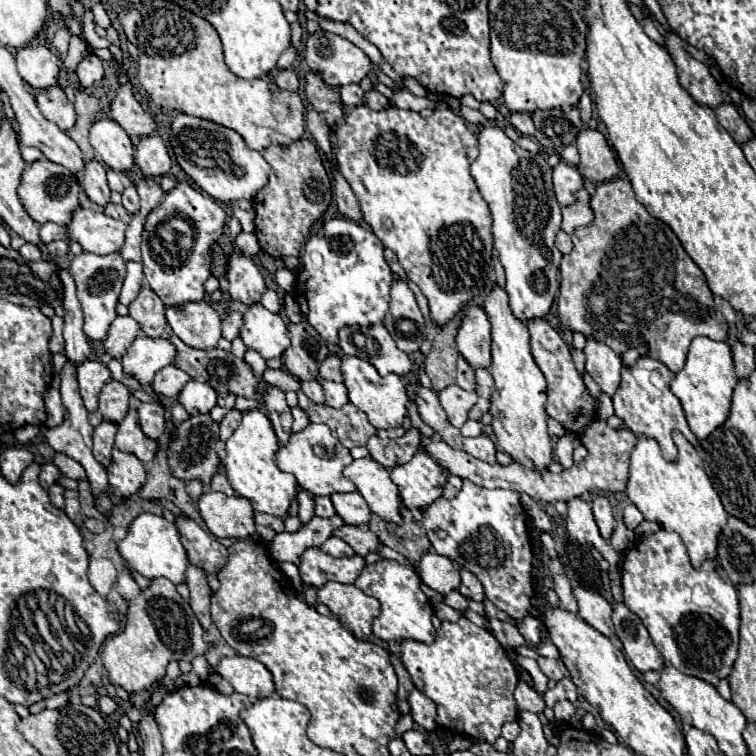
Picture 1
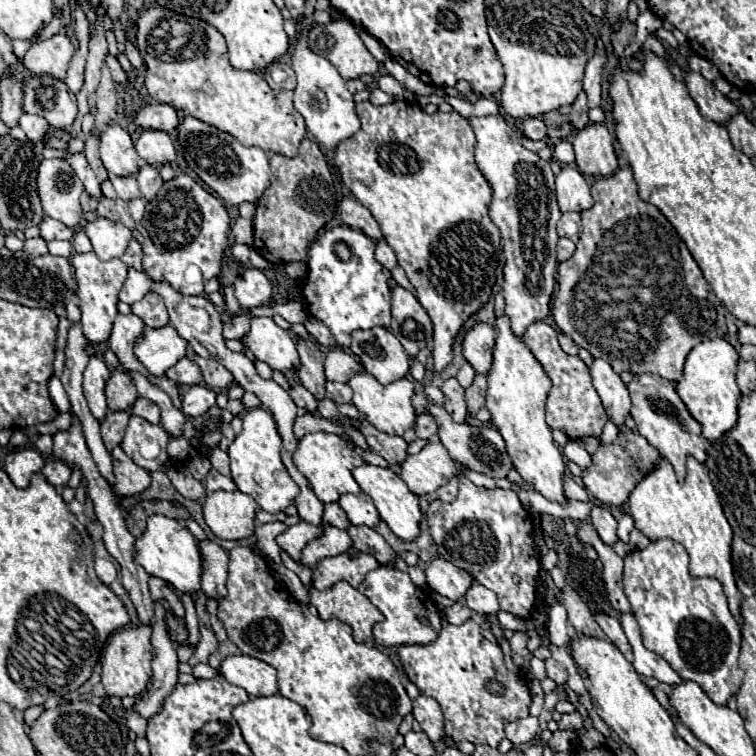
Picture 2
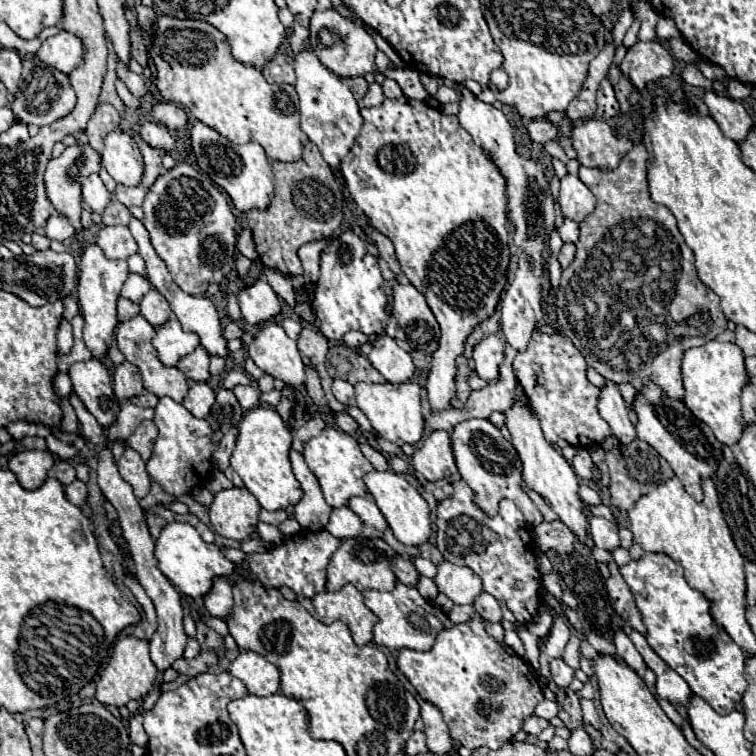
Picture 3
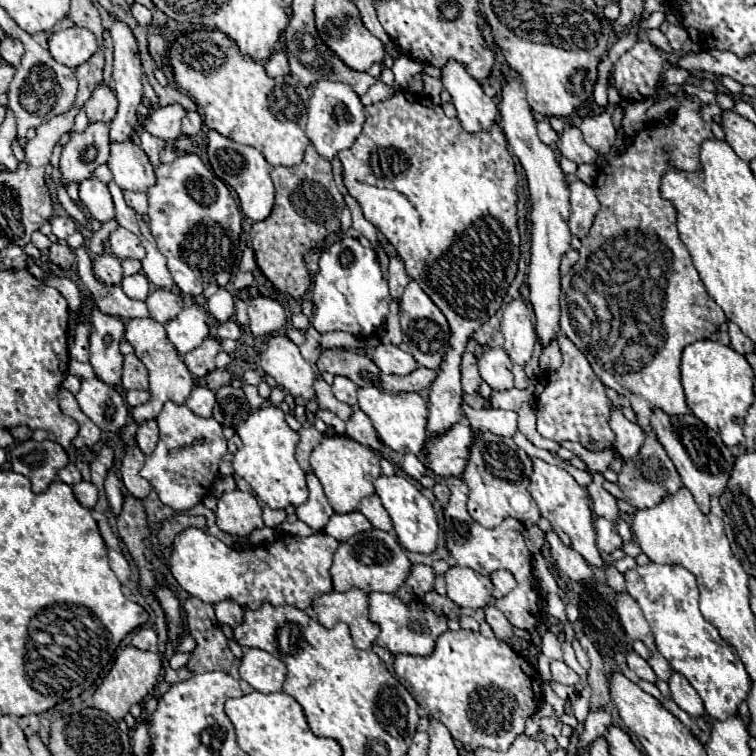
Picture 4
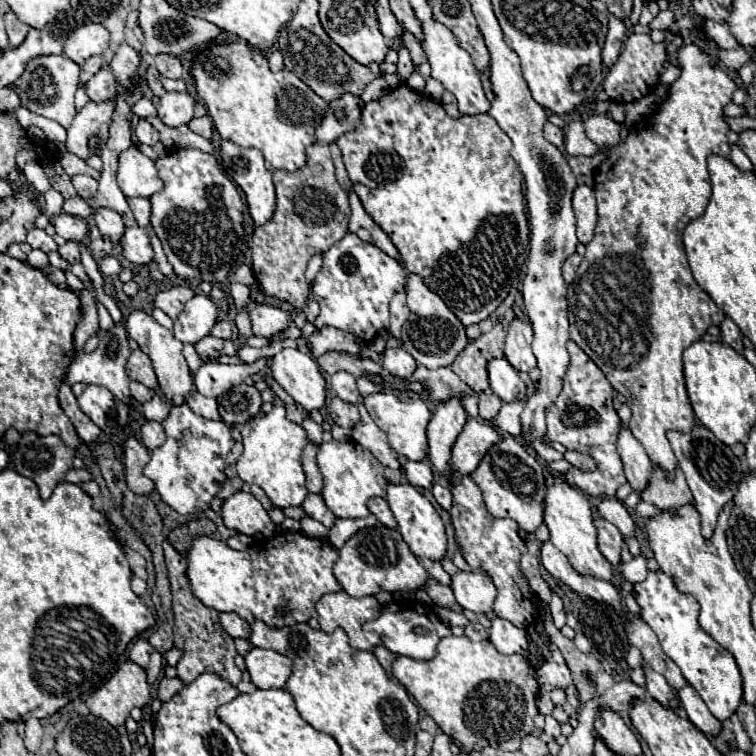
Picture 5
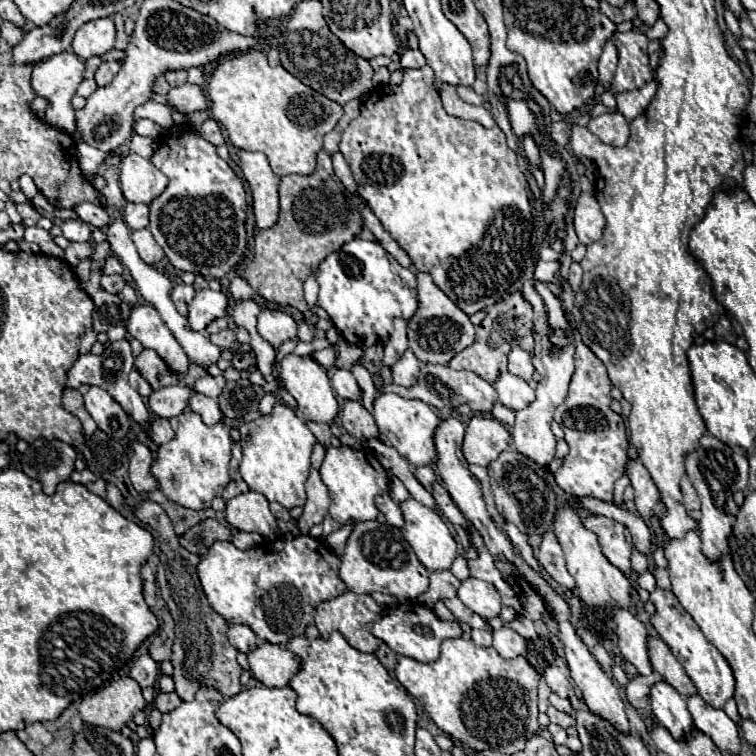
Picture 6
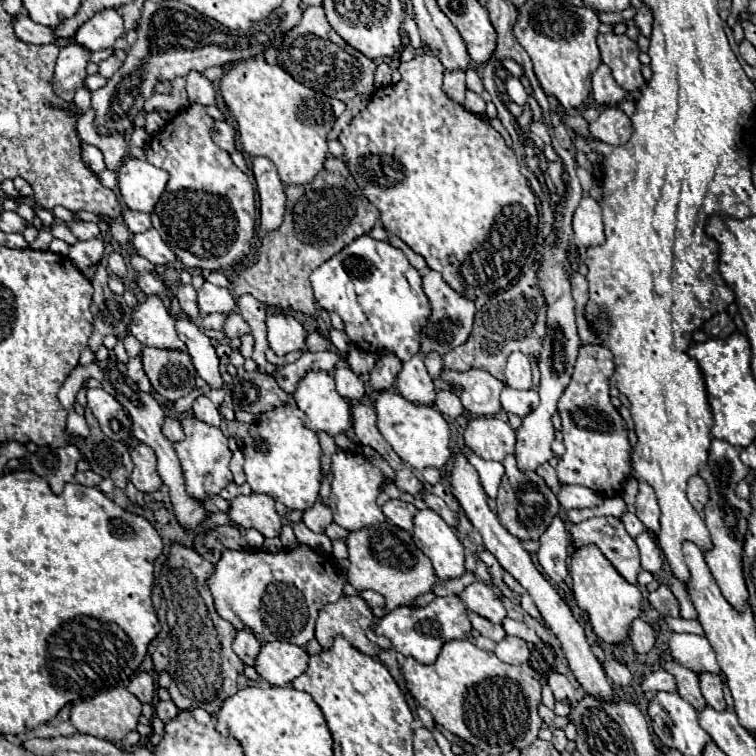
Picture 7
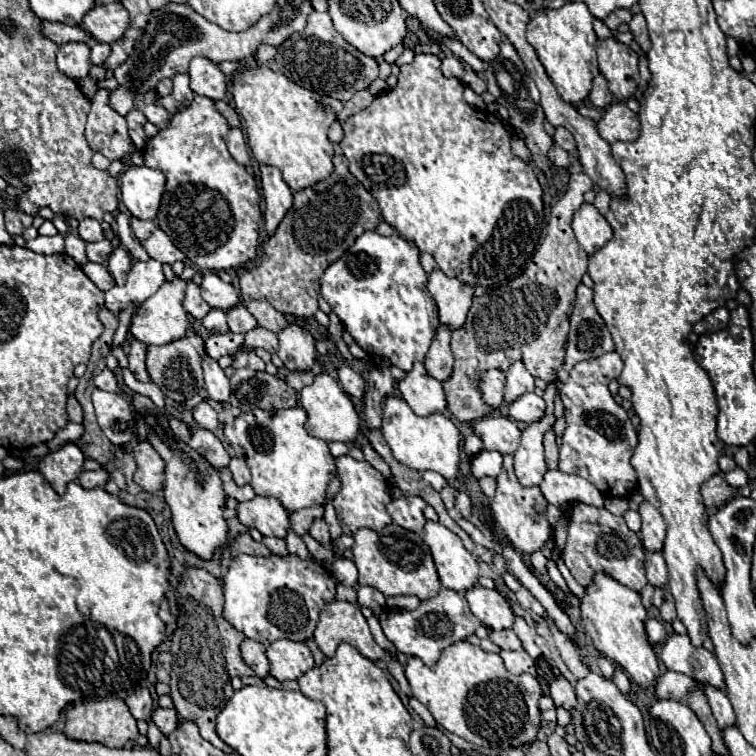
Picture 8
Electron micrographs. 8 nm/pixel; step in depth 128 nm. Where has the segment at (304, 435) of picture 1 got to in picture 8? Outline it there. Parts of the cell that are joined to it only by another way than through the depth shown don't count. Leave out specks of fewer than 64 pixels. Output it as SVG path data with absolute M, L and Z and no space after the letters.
M352 456L336 458L336 470L338 470L338 478L340 478L342 486L340 486L340 492L334 496L334 508L338 512L342 532L354 536L354 532L358 528L372 528L372 530L380 532L384 526L388 526L392 522L392 518L386 512L386 504L392 498L390 498L386 478L376 468L372 468L368 462L354 460Z

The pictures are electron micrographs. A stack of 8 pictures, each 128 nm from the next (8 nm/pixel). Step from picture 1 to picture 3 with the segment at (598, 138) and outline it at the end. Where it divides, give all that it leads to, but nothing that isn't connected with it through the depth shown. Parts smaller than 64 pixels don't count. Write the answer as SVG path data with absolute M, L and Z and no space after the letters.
M590 118L572 130L572 146L582 166L614 170L633 143L627 136L616 138L604 120Z

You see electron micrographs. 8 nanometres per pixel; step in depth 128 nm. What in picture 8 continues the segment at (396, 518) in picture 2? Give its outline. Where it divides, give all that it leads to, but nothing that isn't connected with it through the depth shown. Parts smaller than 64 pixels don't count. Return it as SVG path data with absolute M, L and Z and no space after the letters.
M432 520L426 522L424 532L424 542L430 548L442 586L456 592L474 588L478 580L478 562L462 546L462 540L452 530Z

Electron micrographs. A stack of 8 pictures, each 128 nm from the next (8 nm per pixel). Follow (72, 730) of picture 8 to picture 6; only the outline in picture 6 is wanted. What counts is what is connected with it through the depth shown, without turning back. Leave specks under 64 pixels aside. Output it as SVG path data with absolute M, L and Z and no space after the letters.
M124 676L104 690L86 696L80 704L80 716L92 726L102 726L110 730L120 730L124 724L132 722L132 716L138 710L144 710L146 702L142 696L140 684Z

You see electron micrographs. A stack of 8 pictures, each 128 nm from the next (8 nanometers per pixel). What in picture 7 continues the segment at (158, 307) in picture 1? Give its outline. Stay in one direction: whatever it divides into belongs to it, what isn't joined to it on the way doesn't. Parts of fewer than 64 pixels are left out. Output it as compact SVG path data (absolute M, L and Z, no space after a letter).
M180 284L174 292L180 302L180 308L188 314L188 318L198 320L198 304L196 304L196 290L190 284Z

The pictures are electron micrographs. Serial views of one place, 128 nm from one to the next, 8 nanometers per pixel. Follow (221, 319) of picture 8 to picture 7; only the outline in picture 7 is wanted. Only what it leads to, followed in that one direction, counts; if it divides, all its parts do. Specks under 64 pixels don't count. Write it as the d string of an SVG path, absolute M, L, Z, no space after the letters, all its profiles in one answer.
M212 314L212 316L204 316L204 318L200 320L200 326L202 326L204 330L222 330L224 320L226 320L224 314Z

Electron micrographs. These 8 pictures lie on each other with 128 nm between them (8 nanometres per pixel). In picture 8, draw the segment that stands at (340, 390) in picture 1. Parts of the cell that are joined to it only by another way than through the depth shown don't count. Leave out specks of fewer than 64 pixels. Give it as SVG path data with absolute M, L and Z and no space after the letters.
M340 366L338 368L338 382L342 386L342 390L352 396L352 398L362 398L364 396L364 378L354 372L350 366Z

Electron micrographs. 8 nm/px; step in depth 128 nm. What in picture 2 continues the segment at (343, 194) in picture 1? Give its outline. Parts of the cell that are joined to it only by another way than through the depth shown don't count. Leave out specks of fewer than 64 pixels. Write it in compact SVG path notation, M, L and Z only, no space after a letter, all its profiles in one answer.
M344 196L342 204L340 204L340 218L344 224L348 224L350 228L358 228L362 230L366 236L374 238L374 240L380 240L382 238L382 232L376 224L376 220L372 218L370 210L364 208L356 198L352 196Z

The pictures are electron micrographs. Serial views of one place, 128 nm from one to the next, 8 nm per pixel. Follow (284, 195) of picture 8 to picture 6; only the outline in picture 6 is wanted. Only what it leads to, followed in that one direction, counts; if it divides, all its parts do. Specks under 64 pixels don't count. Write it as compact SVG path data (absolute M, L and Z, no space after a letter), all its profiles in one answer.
M238 150L238 166L240 166L240 172L244 174L248 186L250 186L250 192L252 192L252 208L254 208L254 216L256 216L256 224L258 228L270 228L272 224L276 224L278 220L278 182L280 178L270 170L270 164L268 164L268 158L262 154L262 152L248 152L248 150Z

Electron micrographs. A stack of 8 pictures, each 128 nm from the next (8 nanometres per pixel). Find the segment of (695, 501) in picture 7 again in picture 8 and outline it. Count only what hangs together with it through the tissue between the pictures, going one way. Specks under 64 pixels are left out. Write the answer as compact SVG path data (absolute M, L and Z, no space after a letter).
M712 476L710 480L706 480L700 488L700 494L702 494L702 502L704 506L714 506L714 504L724 504L730 500L730 496L734 498L736 496L736 488L728 486L724 482L724 478L720 476Z

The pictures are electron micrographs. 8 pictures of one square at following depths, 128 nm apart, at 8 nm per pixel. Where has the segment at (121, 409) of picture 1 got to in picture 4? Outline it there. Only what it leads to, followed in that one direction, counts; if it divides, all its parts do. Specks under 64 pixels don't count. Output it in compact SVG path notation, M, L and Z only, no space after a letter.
M134 354L124 356L122 388L124 390L148 390L148 372Z

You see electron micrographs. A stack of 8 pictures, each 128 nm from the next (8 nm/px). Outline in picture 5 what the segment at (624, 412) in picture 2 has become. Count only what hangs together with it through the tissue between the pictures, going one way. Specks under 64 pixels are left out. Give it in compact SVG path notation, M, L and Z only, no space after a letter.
M622 428L618 434L618 454L624 462L624 472L634 488L634 492L642 492L652 470L652 462L644 452L644 446L634 438L628 428Z

